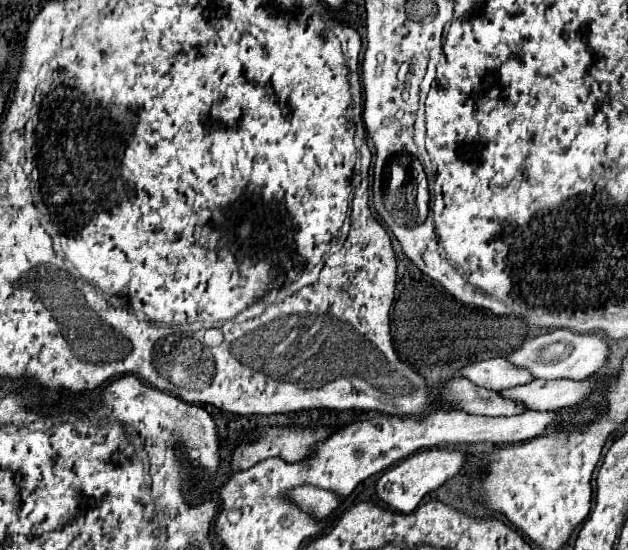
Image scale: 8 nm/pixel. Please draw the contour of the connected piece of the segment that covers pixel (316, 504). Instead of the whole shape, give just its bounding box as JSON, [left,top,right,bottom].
[289,485,339,517]

